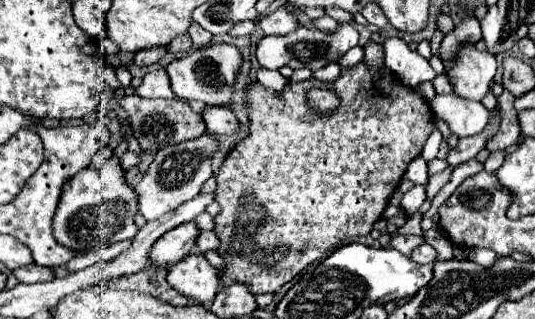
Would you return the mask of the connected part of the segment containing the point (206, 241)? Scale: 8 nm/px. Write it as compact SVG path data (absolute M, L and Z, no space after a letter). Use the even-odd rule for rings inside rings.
M200 229L198 239L196 239L196 249L198 249L198 251L202 251L202 253L204 253L204 251L210 251L210 249L214 251L214 249L218 247L218 243L220 243L220 241L218 241L218 237L214 235L214 231L202 231L202 229Z

